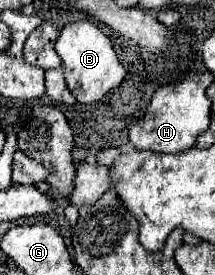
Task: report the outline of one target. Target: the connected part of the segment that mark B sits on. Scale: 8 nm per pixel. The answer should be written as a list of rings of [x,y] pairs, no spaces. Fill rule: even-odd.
[[[76,21],[62,29],[58,41],[56,41],[56,53],[62,59],[64,79],[68,85],[68,91],[80,101],[80,103],[96,103],[100,101],[110,89],[118,87],[126,75],[126,69],[116,57],[116,51],[112,49],[112,41],[100,31],[100,27],[92,21]]]

